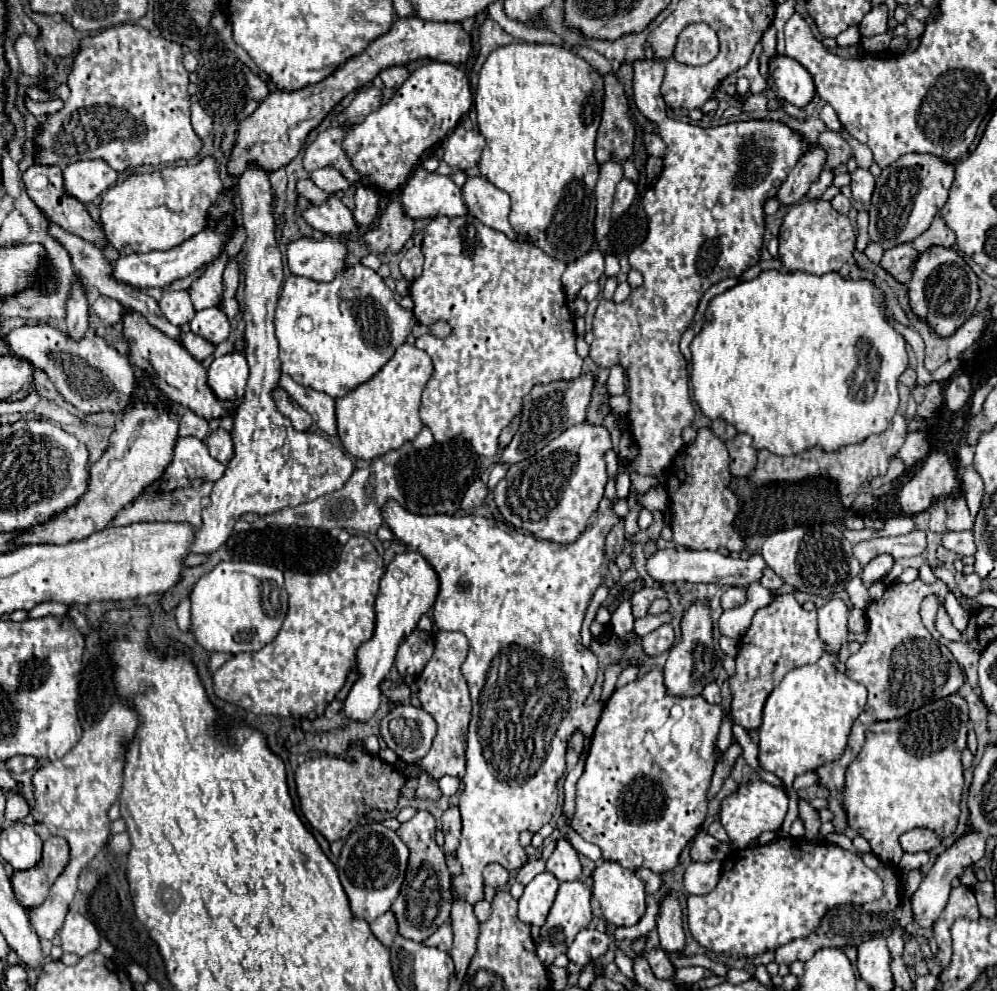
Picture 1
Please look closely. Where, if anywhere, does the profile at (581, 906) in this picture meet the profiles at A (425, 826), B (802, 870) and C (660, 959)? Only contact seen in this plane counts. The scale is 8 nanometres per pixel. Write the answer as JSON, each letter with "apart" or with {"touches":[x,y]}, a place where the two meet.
{"A":"apart","B":"apart","C":"apart"}

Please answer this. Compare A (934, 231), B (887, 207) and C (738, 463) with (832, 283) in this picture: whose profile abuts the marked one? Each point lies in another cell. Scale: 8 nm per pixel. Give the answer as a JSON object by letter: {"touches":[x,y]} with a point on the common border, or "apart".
{"A":"apart","B":"apart","C":{"touches":[751,439]}}

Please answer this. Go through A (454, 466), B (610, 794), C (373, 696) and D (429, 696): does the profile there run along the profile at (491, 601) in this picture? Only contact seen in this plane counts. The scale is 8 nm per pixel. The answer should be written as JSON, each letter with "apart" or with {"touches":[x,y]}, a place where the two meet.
{"A":{"touches":[427,514]},"B":{"touches":[598,720]},"C":{"touches":[432,568]},"D":{"touches":[468,691]}}

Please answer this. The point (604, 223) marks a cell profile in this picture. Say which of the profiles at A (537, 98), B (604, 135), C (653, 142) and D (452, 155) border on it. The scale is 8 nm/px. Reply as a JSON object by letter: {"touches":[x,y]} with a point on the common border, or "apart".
{"A":{"touches":[595,204]},"B":{"touches":[611,160]},"C":"apart","D":"apart"}

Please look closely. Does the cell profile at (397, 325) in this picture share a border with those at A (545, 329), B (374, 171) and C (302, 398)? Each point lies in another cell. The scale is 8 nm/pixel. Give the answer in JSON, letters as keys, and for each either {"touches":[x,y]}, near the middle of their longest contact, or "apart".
{"A":{"touches":[414,316]},"B":"apart","C":{"touches":[306,385]}}

